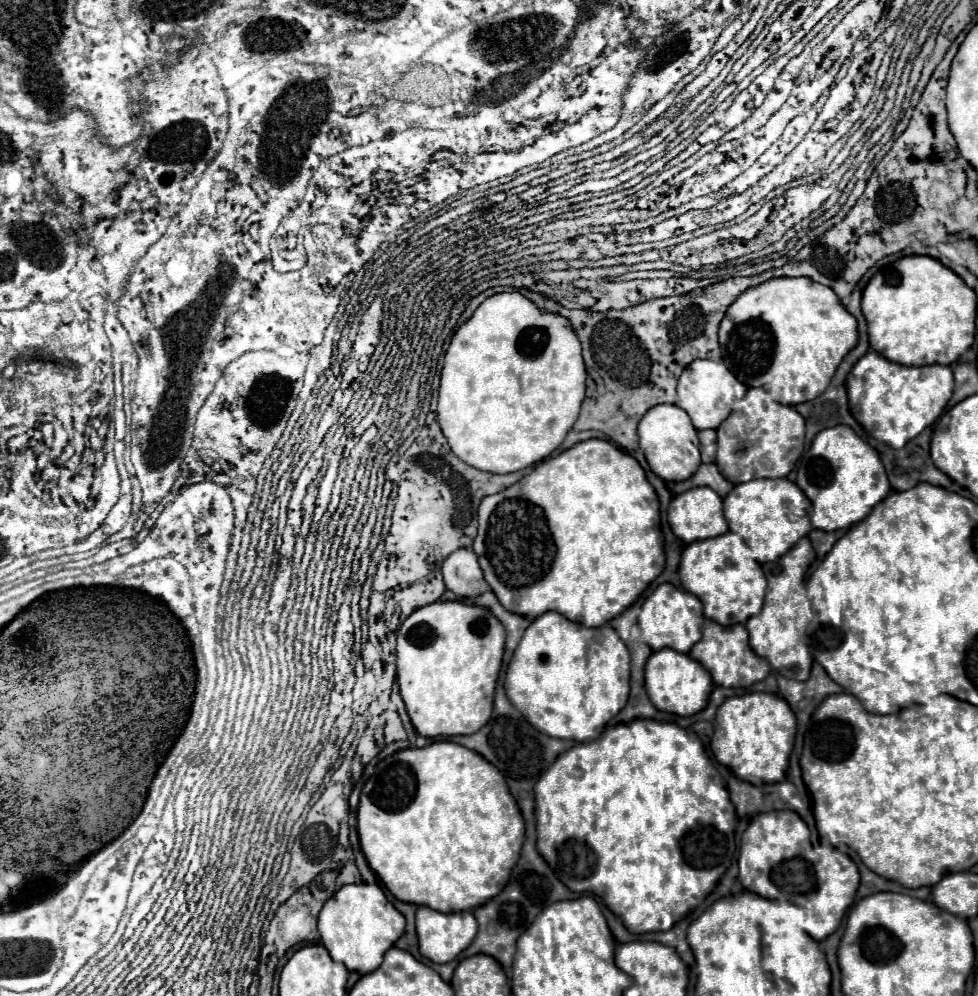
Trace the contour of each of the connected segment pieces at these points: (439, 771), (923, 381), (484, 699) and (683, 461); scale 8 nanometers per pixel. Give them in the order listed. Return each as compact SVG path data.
M433 742L425 748L407 748L407 750L399 750L399 752L391 754L389 758L381 760L377 764L373 776L363 786L361 802L359 802L359 810L357 810L357 832L359 832L361 850L371 866L371 870L383 880L387 890L401 902L429 906L437 912L469 912L481 904L485 904L493 896L497 896L501 892L501 888L505 888L509 874L519 860L519 852L521 852L521 846L525 840L525 824L523 824L521 812L519 812L513 796L509 794L509 788L507 788L501 772L493 764L489 764L483 756L479 756L477 752L473 752L461 744L455 744L455 742Z
M869 350L847 376L847 398L853 418L867 434L895 450L931 426L945 410L951 394L953 372L949 366L901 366L873 350Z
M433 602L415 610L397 632L397 682L407 714L425 738L475 734L493 710L505 628L487 610L463 602Z
M659 404L651 408L639 424L639 446L645 452L649 468L665 482L681 482L693 476L701 464L699 438L685 410L675 404Z

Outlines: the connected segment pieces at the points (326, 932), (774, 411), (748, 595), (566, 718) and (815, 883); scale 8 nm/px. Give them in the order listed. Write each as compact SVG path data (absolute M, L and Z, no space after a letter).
M347 884L341 890L337 890L321 908L319 912L319 936L321 944L327 948L329 956L335 962L345 964L347 970L359 972L359 974L369 974L381 966L383 954L397 942L397 938L405 930L405 918L395 906L385 898L383 890L377 884Z
M749 388L745 398L735 402L729 418L717 428L717 436L717 466L731 484L755 478L785 478L803 452L805 420L793 406L771 400L767 390Z
M733 532L685 546L679 566L679 578L683 590L703 602L705 618L721 626L745 624L749 616L755 616L761 610L767 590L767 580L761 566L751 558L751 550L741 540L741 536Z
M545 612L531 622L517 646L505 674L505 694L509 702L537 728L553 738L591 742L599 738L607 722L627 704L630 692L629 650L619 634L609 626L585 628L569 622L559 612Z
M791 810L757 814L741 836L739 882L761 898L791 902L811 910L821 918L821 924L809 924L811 938L819 942L839 928L847 908L853 904L859 888L859 870L839 849L829 846L817 851L810 842L810 833L799 814Z

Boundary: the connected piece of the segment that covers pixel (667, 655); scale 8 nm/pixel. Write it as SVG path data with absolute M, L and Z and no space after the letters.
M663 648L659 652L653 652L647 660L645 688L647 688L649 700L657 710L677 714L677 716L693 716L707 706L713 690L713 680L709 672L705 672L701 664L697 664L697 660L673 648Z

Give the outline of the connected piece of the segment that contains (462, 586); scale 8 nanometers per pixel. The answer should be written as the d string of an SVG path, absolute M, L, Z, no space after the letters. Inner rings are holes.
M457 550L443 562L443 580L447 590L459 598L477 598L489 590L477 556L471 550Z

